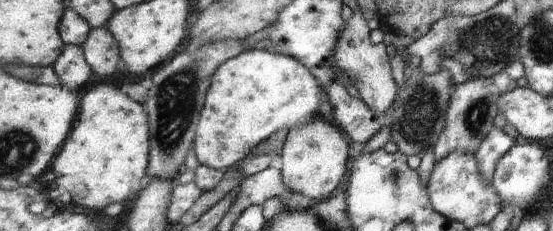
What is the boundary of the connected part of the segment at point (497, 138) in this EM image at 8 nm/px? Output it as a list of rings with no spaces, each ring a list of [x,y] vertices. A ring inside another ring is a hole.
[[[493,126],[488,130],[488,134],[484,136],[484,140],[480,142],[477,148],[476,158],[482,178],[486,183],[492,182],[492,170],[498,162],[498,158],[502,156],[512,145],[514,139],[506,135],[502,130]]]

